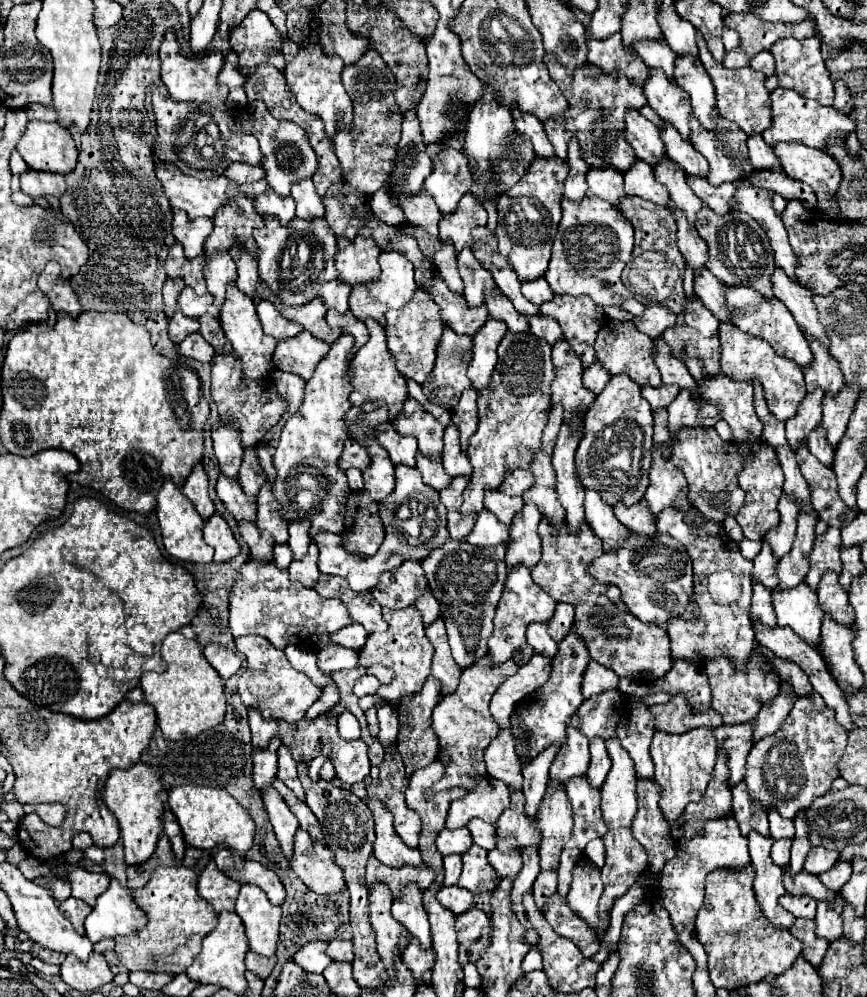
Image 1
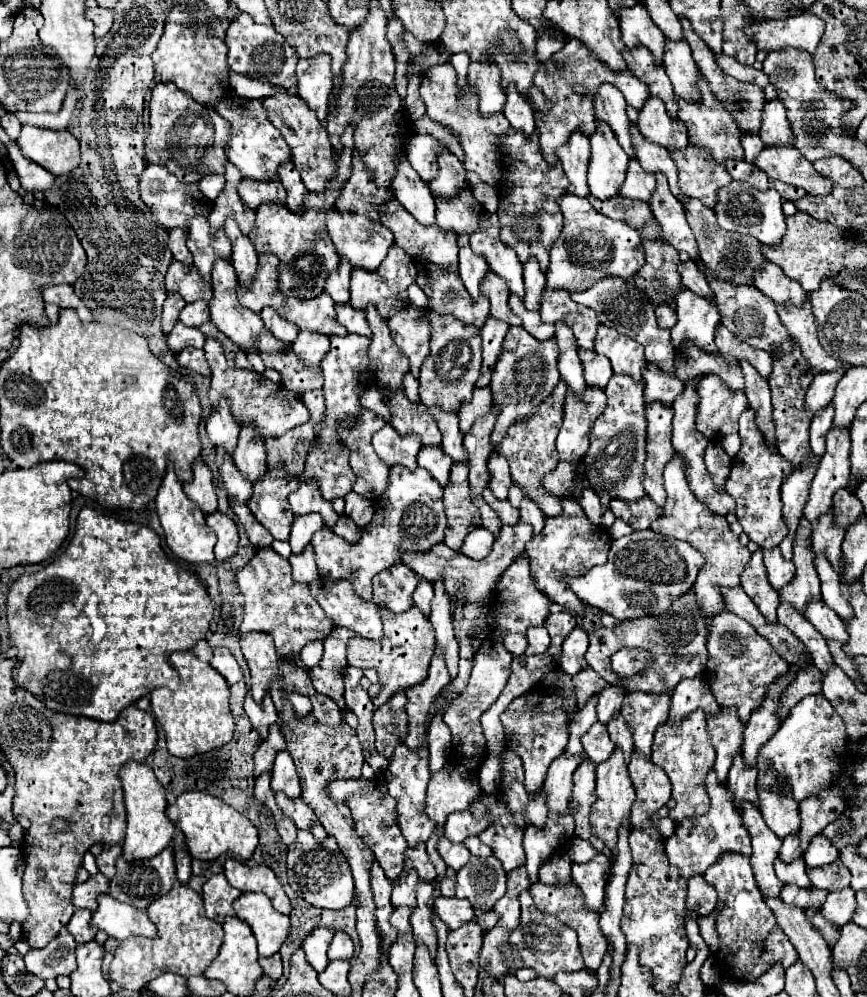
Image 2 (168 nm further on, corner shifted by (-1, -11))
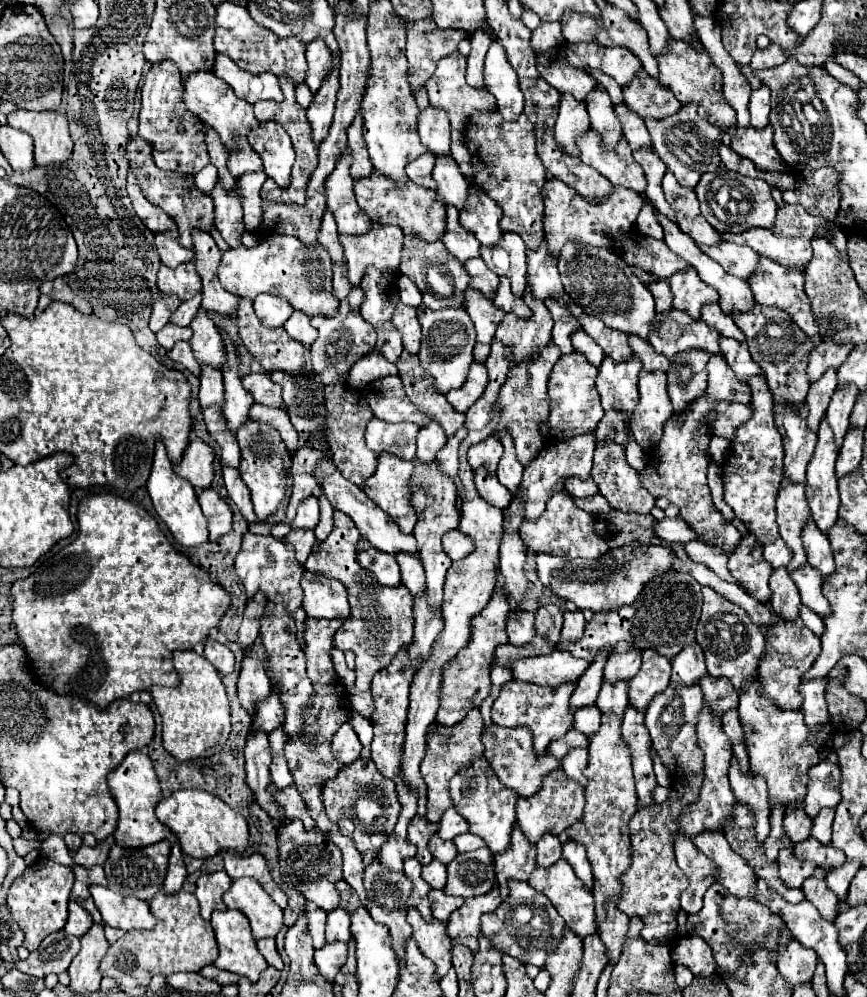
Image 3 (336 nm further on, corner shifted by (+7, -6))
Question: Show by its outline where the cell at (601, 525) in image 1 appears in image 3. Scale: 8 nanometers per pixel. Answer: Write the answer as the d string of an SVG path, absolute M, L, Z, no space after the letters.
M570 478L570 482L566 482L566 492L572 498L590 498L590 496L598 494L598 488L594 486L592 478L590 478L590 482L582 482L578 478Z

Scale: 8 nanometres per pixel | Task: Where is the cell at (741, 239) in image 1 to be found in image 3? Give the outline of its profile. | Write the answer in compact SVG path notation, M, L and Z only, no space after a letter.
M666 172L666 176L662 178L662 188L666 200L670 202L670 206L674 206L674 212L678 216L678 228L686 232L698 246L716 246L724 242L722 234L714 230L700 214L694 190L686 190L684 186L680 186L670 172Z

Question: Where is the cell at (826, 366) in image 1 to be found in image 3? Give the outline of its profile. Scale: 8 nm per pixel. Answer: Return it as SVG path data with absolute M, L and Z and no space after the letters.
M762 258L762 274L754 278L754 282L748 282L754 290L754 298L758 298L758 304L780 308L790 314L790 318L798 324L798 328L810 336L812 344L818 346L822 340L818 338L818 326L814 322L814 316L810 314L810 300L804 294L804 272L798 270L786 270L784 266L778 266L778 262L770 262L768 258Z

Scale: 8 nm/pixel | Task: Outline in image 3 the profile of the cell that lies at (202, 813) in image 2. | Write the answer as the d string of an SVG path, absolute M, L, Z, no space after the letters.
M176 790L156 806L156 816L180 840L180 846L192 858L208 858L220 850L236 850L242 854L248 846L248 822L242 814L234 812L226 802L214 798L204 790Z

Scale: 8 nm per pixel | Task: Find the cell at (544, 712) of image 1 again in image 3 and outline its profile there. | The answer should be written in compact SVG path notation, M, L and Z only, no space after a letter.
M566 612L564 614L564 626L562 626L562 640L566 642L576 642L584 636L584 628L586 628L586 622L584 622L584 616L582 612Z

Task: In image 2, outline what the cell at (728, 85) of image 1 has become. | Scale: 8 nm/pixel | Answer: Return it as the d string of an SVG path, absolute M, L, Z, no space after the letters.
M680 19L680 21L682 21L682 29L684 29L684 39L686 39L686 41L690 43L690 47L692 47L692 57L694 57L694 61L696 61L700 73L708 79L708 85L710 85L712 93L714 93L714 95L726 105L726 109L732 113L732 117L736 119L740 131L758 133L758 129L760 129L760 117L762 117L762 107L764 107L764 103L766 103L762 87L752 85L752 83L740 83L740 81L732 79L730 75L726 75L726 73L716 65L714 53L710 51L710 47L694 33L690 21L688 21L688 19Z

